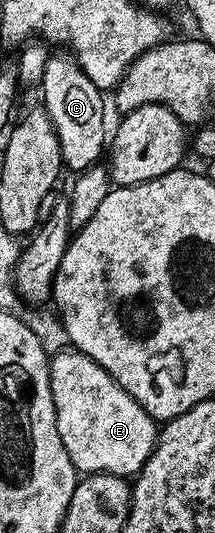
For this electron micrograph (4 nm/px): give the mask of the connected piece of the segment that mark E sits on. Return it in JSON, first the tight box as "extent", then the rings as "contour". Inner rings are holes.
{"extent":[49,349,159,476],"contour":[[[66,349],[50,358],[49,380],[59,437],[78,472],[102,471],[108,475],[136,476],[157,444],[159,434],[158,424],[145,412],[143,405],[139,405],[139,401],[123,390],[98,363],[91,361],[91,357],[76,349]]]}

